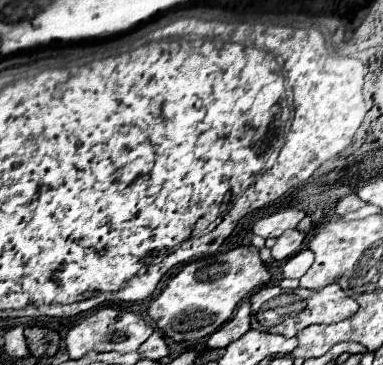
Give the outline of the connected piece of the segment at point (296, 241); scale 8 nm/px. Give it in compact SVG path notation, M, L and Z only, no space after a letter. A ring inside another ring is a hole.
M287 229L281 237L277 237L275 245L271 247L271 255L273 255L273 259L281 261L281 259L287 259L287 257L295 255L295 253L301 249L303 239L305 239L305 235L299 233L297 229Z

